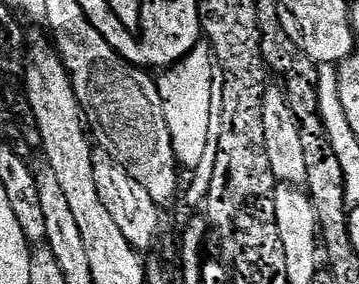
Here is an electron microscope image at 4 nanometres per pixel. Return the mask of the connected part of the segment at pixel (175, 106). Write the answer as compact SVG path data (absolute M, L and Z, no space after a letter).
M199 44L177 65L159 73L156 81L164 120L174 146L174 157L183 171L191 170L194 173L194 190L202 194L215 181L214 165L220 161L222 80L209 45Z

